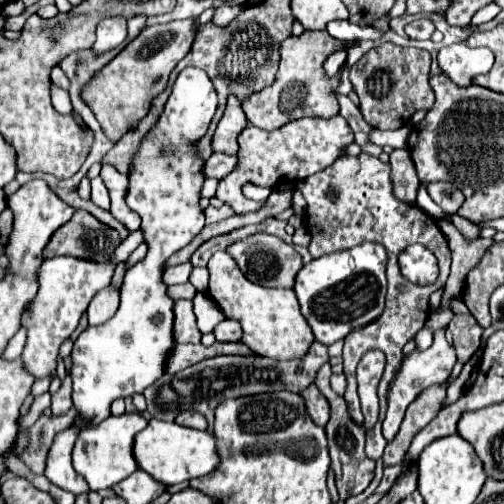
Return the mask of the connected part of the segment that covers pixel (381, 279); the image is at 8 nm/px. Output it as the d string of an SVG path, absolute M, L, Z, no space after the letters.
M363 242L355 248L311 260L299 270L293 290L315 340L329 346L343 340L353 328L367 326L383 312L387 292L385 264L387 250L381 244Z

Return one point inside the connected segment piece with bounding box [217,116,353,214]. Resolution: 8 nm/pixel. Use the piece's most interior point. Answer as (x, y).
(305, 146)

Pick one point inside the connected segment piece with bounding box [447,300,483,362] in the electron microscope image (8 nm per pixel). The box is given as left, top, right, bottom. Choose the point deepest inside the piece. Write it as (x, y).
(466, 333)

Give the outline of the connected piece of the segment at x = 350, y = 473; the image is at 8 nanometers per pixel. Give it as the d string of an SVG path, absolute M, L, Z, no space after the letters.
M325 364L319 374L317 374L317 388L321 390L321 394L329 400L331 404L331 420L325 426L327 432L327 440L329 440L329 454L331 454L331 470L335 474L335 484L339 490L339 500L347 500L349 496L361 494L373 480L373 472L375 472L375 460L367 458L365 454L365 434L369 430L367 424L355 424L347 412L347 404L343 400L343 396L335 394L329 386L329 378L331 378L331 364Z

